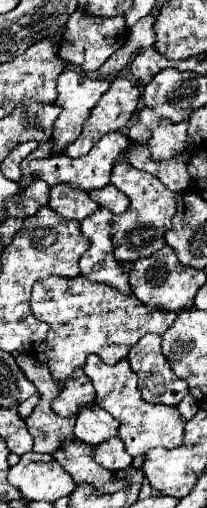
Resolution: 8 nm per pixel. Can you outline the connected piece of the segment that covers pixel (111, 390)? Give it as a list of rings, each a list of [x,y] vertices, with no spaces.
[[[89,356],[85,366],[85,374],[91,378],[95,388],[95,402],[105,412],[121,422],[119,438],[125,442],[125,448],[131,456],[147,454],[151,448],[175,448],[181,444],[185,420],[179,416],[177,408],[173,406],[149,406],[139,390],[137,390],[137,374],[133,374],[127,360],[121,360],[117,366],[107,366],[99,356]]]

